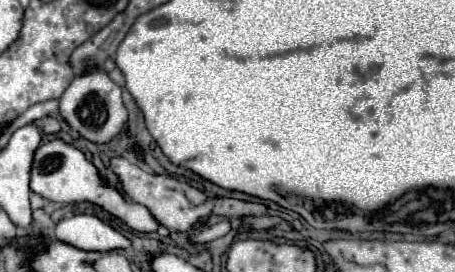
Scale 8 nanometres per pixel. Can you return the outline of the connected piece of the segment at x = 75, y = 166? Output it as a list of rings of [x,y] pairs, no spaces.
[[[61,138],[43,142],[35,150],[33,166],[31,166],[31,190],[35,194],[47,198],[47,200],[61,202],[61,204],[71,204],[71,202],[93,202],[93,204],[99,204],[101,208],[105,208],[107,212],[111,212],[113,216],[123,220],[129,228],[139,230],[139,232],[155,232],[159,228],[157,220],[151,216],[151,212],[145,206],[141,206],[141,204],[137,204],[133,200],[127,200],[123,196],[123,192],[119,192],[117,188],[109,186],[101,178],[101,174],[95,168],[95,164],[91,160],[87,160],[87,156],[79,148],[67,144]]]

